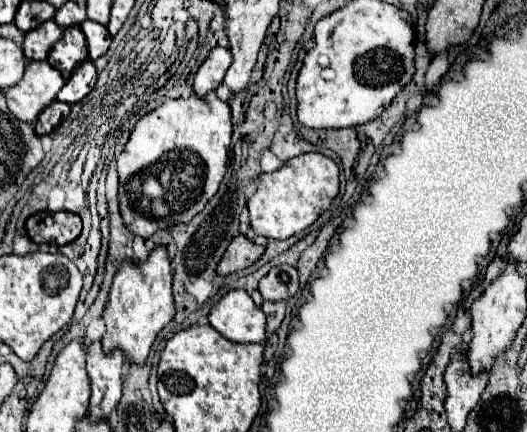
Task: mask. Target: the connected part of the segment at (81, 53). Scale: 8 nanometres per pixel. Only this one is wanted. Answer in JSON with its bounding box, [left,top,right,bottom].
[48,25,88,79]

